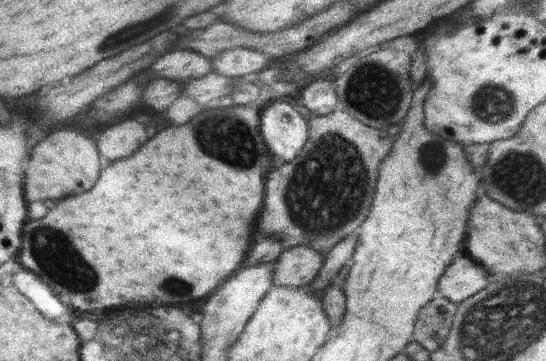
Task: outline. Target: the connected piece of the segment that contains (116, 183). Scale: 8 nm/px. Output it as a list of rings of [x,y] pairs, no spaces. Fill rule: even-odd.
[[[259,102],[228,106],[198,114],[184,126],[164,128],[132,156],[110,162],[88,192],[66,196],[41,220],[28,220],[16,260],[21,267],[41,278],[74,312],[100,312],[116,306],[122,306],[121,310],[146,310],[146,306],[152,306],[149,304],[200,302],[222,280],[234,274],[250,244],[250,230],[264,198],[264,172],[268,172],[268,152],[259,128],[262,107]],[[202,194],[212,200],[212,230],[204,236],[200,234],[198,208]]]

